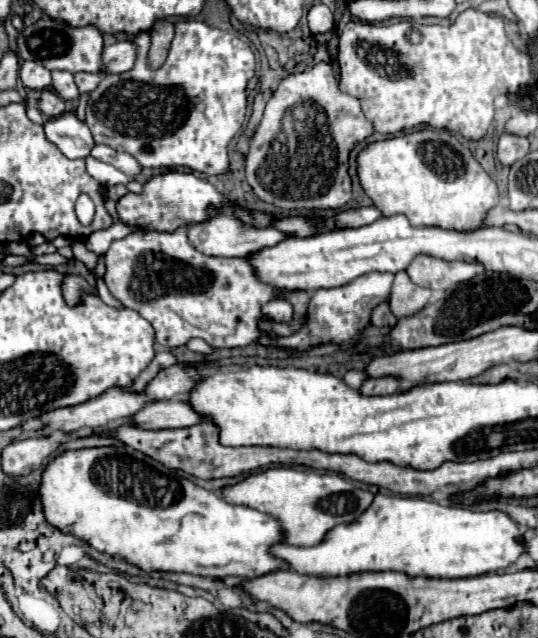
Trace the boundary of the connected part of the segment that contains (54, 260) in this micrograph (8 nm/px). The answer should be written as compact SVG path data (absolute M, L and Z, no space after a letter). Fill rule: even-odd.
M54 252L54 254L46 254L46 256L36 256L34 262L38 262L38 264L46 264L46 266L60 266L60 264L74 262L74 258L64 258L64 256L60 256L58 252Z

